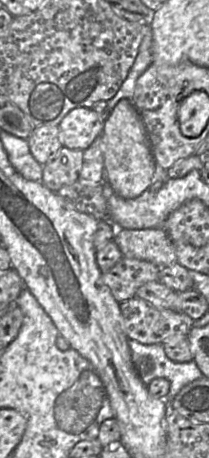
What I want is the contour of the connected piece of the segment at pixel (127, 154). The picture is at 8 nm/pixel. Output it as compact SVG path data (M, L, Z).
M121 99L105 119L101 140L105 180L122 198L133 199L141 195L152 184L156 162L143 121L129 99Z

